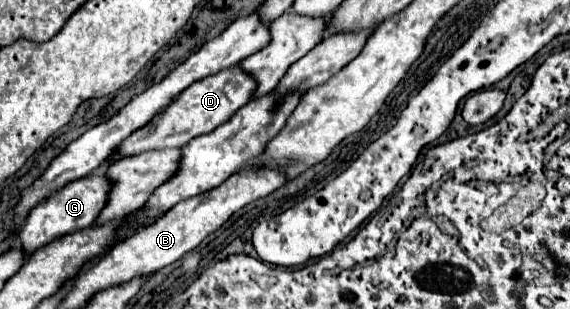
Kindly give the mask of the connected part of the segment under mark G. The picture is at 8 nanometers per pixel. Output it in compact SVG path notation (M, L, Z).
M89 175L89 177L73 181L71 185L63 187L61 191L57 191L55 195L51 195L49 201L43 201L39 207L35 207L29 213L23 229L19 231L21 251L25 255L33 255L37 249L45 247L53 239L89 227L95 221L95 217L99 215L99 209L103 209L105 201L107 201L107 193L109 193L109 181L107 181L107 177Z

